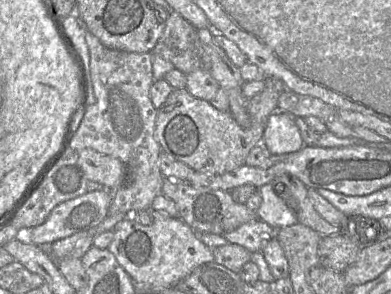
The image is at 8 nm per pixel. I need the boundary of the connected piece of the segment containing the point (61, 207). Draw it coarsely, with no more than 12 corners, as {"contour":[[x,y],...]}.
{"contour":[[101,189],[57,205],[27,229],[49,245],[99,225],[112,192]]}

